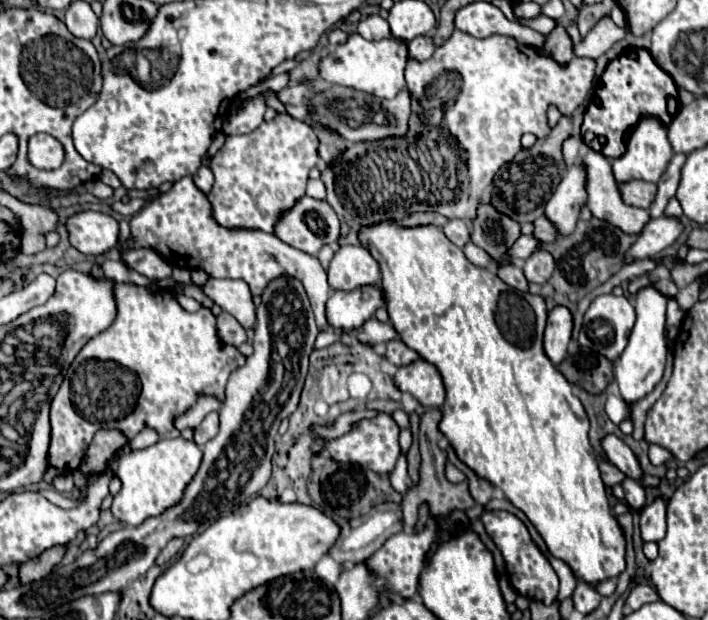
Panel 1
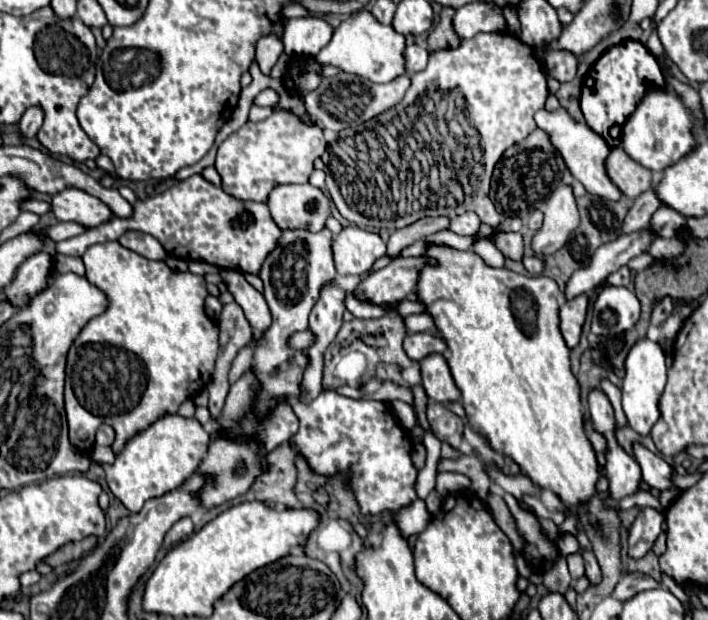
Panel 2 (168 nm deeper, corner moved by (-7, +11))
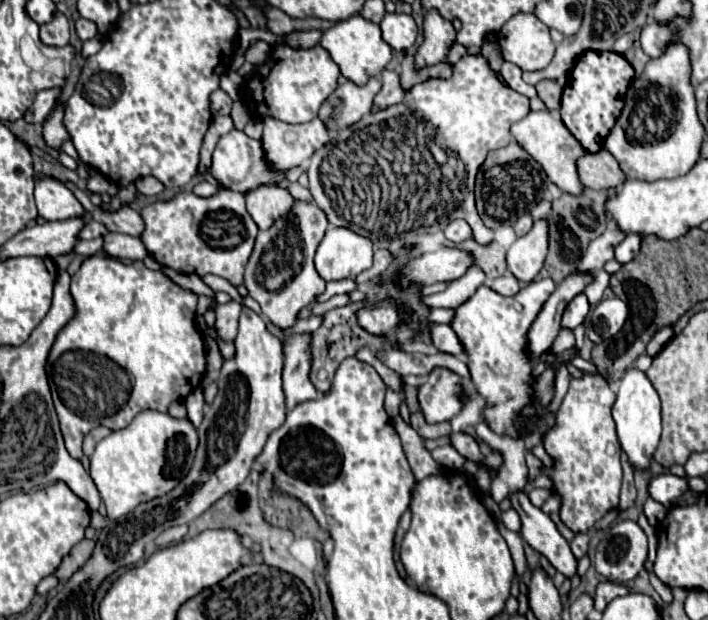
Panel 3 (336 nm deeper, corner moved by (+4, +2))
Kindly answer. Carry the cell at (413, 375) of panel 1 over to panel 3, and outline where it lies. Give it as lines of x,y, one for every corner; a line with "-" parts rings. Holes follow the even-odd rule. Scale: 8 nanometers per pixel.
436,367
418,387
418,401
428,423
450,421
464,405
462,379
446,367

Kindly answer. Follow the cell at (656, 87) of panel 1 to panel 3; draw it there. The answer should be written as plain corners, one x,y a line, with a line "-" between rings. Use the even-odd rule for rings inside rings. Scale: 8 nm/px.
586,51
578,59
562,93
562,121
586,151
596,153
602,149
604,143
596,141
604,139
616,123
620,109
624,107
624,93
628,89
628,81
632,81
632,77
634,67
620,53

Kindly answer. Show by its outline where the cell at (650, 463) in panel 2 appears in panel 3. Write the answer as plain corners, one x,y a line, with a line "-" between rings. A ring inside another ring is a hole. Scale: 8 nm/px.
660,473
650,479
648,483
648,493
654,501
662,503
664,507
674,507
680,495
688,491
688,483
684,477
676,477
672,473

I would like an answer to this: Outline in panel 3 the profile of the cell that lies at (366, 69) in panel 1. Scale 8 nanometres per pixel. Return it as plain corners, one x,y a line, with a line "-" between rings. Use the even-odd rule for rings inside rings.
360,15
340,21
328,31
324,31
320,45
330,53
332,61
340,67
340,73
356,85
366,85
370,77
378,77
382,69
388,65
388,61
392,59
392,47
382,39
380,27
376,23
366,21

